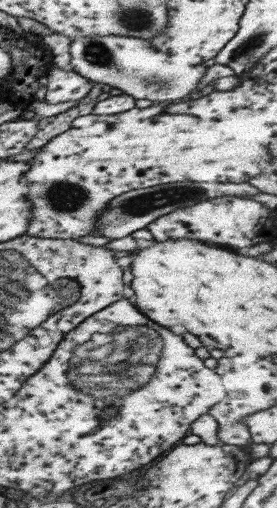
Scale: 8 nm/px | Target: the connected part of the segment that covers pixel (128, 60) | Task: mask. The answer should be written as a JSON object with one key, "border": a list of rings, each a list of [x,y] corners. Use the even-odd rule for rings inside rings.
{"border":[[[132,36],[76,37],[70,43],[69,54],[70,70],[90,82],[121,90],[134,100],[170,103],[193,97],[197,92],[197,84],[206,72],[202,63],[190,65],[186,60],[175,61],[174,56],[153,49],[147,40]]]}

